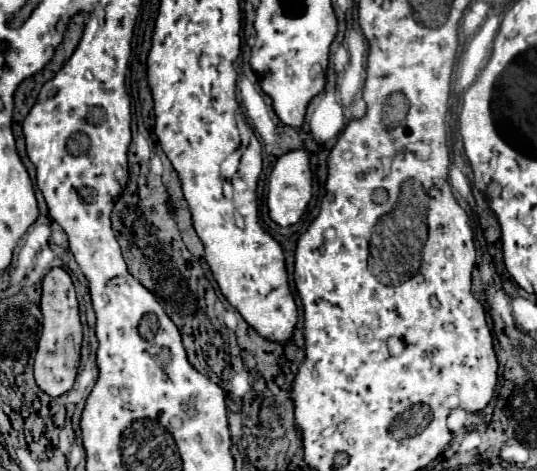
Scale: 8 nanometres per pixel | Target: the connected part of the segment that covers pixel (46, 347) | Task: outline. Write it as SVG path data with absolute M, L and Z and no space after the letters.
M62 267L50 269L42 285L44 293L40 309L44 319L42 319L42 337L38 341L38 351L34 359L34 379L46 395L60 397L72 389L76 379L76 371L80 365L80 347L82 347L82 323L72 279Z

